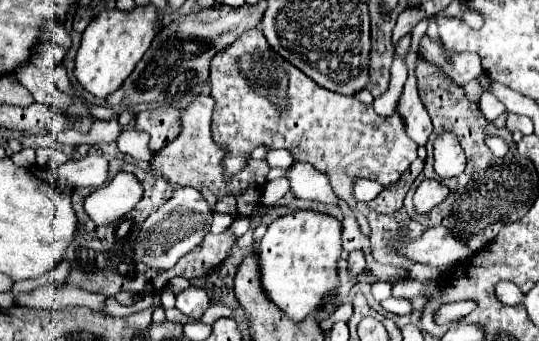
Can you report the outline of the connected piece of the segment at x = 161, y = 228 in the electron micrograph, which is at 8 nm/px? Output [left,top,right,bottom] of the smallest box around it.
[133,187,213,271]

